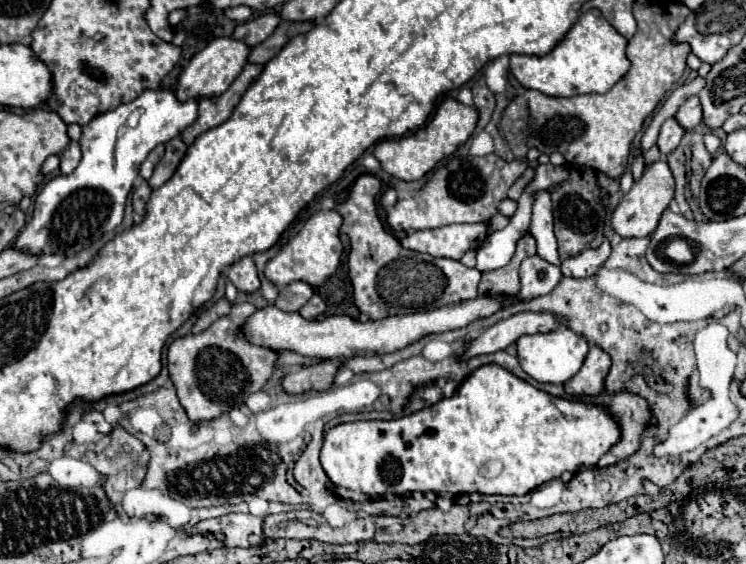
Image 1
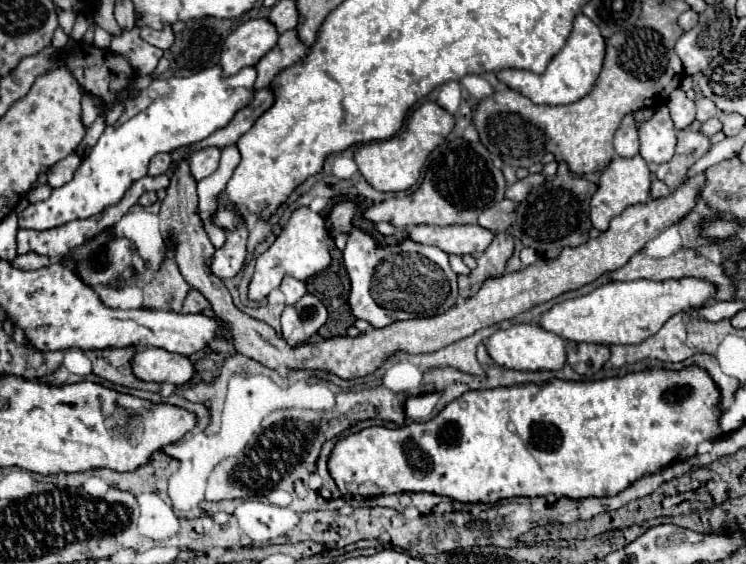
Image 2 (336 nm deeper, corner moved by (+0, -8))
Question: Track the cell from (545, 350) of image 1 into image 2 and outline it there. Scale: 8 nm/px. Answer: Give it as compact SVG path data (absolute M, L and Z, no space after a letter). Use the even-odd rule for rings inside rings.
M514 324L506 330L496 330L486 340L486 352L492 360L508 370L560 370L566 362L566 340L532 324Z

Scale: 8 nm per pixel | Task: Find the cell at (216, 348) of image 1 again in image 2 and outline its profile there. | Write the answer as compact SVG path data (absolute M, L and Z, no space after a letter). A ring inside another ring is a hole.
M140 348L132 360L132 372L144 382L170 382L182 386L196 374L192 362L182 354L172 354L162 348Z

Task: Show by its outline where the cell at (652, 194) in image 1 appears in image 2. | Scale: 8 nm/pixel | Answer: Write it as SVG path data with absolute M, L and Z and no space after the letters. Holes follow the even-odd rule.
M640 154L632 156L632 158L614 156L612 162L602 170L600 182L598 182L598 190L594 192L592 202L590 202L590 220L592 220L592 226L596 230L604 232L608 228L608 222L614 216L622 214L622 210L626 206L646 202L648 198L650 198L650 170L648 170L648 164L644 162L644 158Z

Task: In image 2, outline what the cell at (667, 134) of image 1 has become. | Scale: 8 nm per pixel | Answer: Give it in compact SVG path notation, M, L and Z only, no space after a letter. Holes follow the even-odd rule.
M676 88L670 94L666 106L668 106L670 116L674 120L674 126L678 130L688 128L696 120L696 116L694 116L696 114L696 104L694 104L694 100L688 100L686 94L684 94L684 90L680 90L680 88Z

